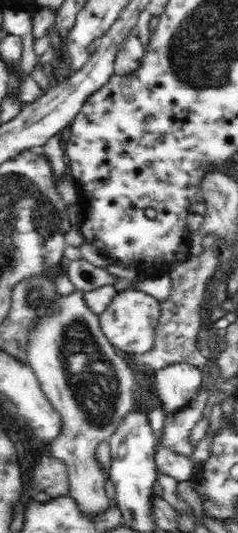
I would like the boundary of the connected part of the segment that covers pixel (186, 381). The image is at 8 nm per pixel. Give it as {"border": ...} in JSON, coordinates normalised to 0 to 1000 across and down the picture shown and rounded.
{"border":[[[735,679],[651,696],[651,728],[697,784],[752,773],[857,726],[866,698],[790,679]]]}

